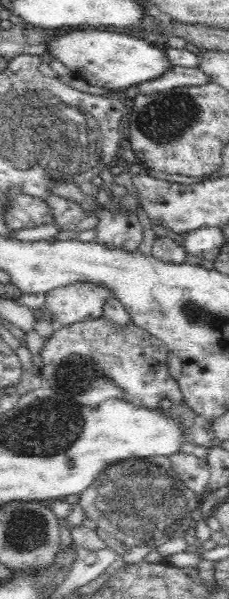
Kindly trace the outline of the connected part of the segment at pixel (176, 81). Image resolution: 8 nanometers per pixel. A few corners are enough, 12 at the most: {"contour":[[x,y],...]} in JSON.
{"contour":[[173,66],[138,83],[147,96],[210,83],[201,68]]}

